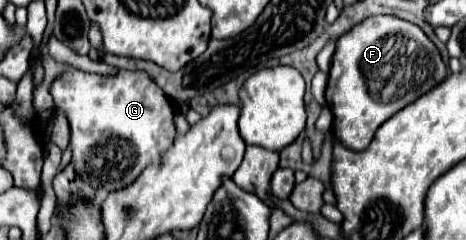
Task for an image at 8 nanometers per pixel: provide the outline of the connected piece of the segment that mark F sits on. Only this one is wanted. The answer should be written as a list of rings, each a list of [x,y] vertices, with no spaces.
[[[371,16],[361,24],[353,26],[335,42],[335,54],[331,60],[329,82],[327,82],[327,104],[333,114],[333,144],[341,142],[345,148],[359,152],[365,150],[379,128],[387,118],[415,102],[419,96],[427,94],[435,86],[439,86],[447,76],[447,66],[441,60],[437,46],[425,36],[425,32],[397,16]]]

